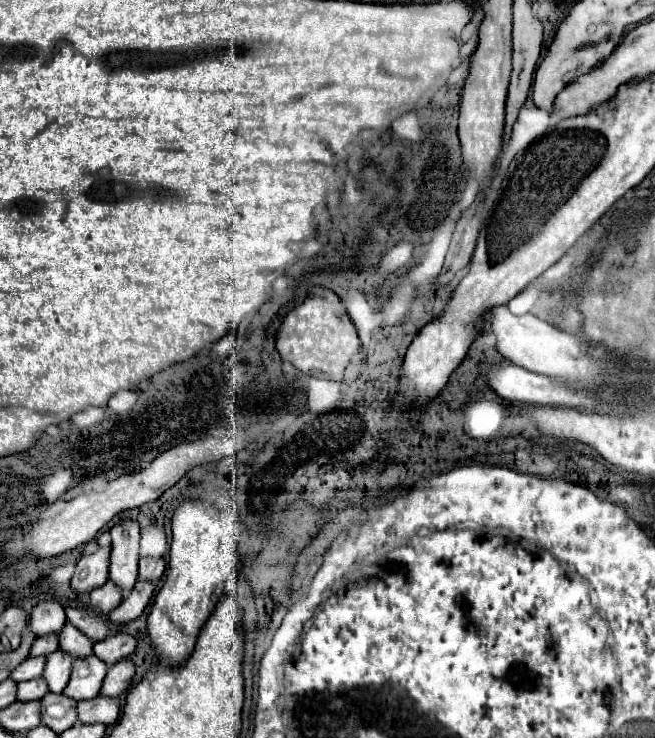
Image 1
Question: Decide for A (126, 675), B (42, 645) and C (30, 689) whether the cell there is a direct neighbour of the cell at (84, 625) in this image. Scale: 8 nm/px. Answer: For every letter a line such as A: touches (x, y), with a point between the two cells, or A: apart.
A: apart
B: apart
C: apart

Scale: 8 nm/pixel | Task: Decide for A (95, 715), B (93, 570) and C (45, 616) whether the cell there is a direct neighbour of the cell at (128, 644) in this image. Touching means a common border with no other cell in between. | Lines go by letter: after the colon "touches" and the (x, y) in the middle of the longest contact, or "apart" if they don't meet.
A: apart
B: apart
C: apart

